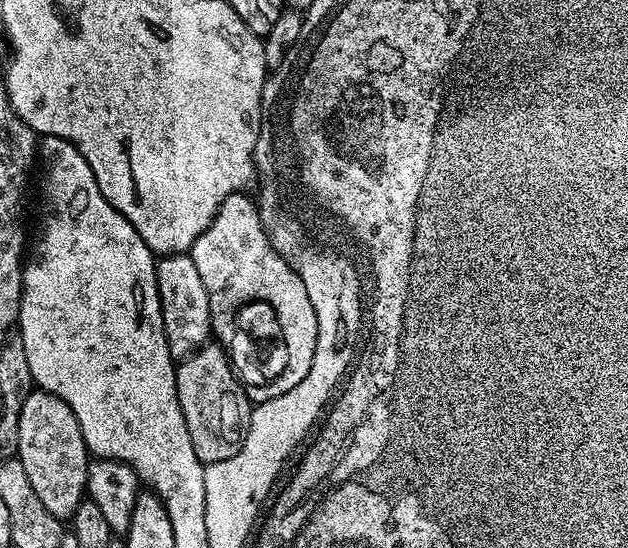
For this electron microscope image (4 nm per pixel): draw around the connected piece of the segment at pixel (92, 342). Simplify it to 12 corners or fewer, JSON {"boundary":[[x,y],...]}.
{"boundary":[[70,142],[17,317],[93,458],[200,462],[153,251]]}

